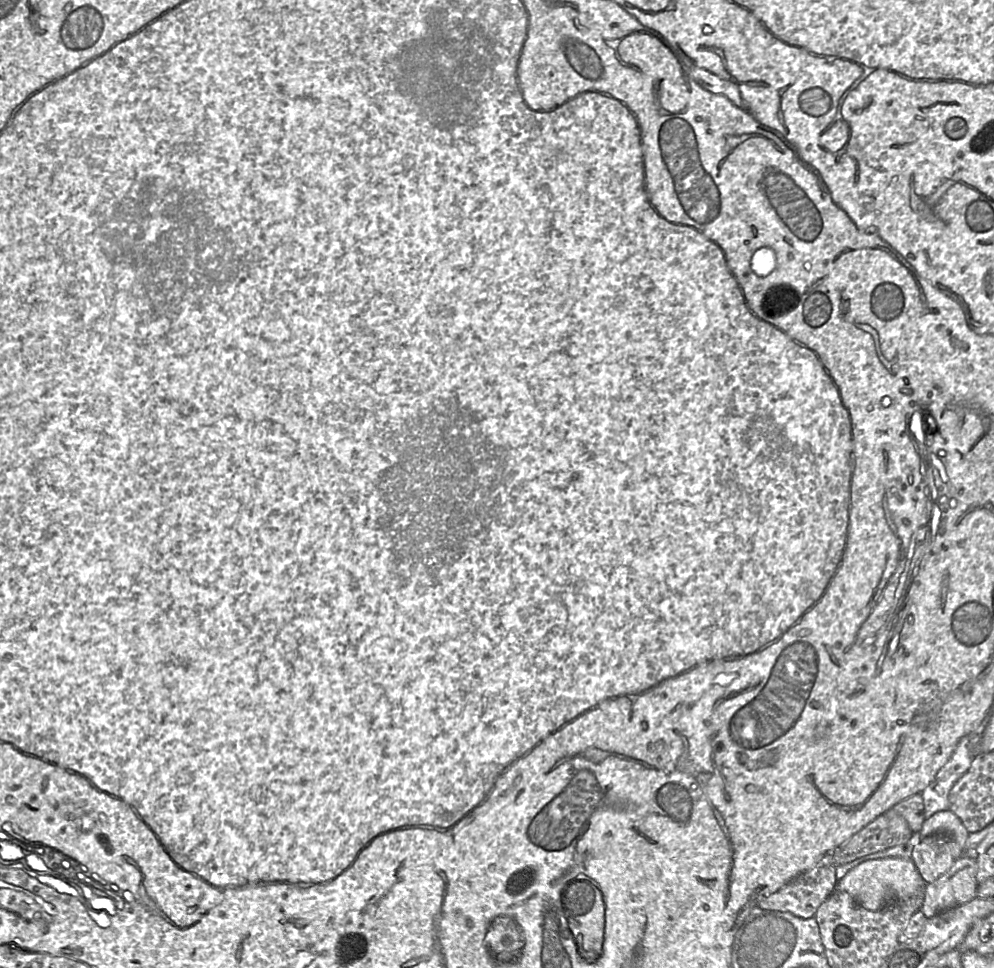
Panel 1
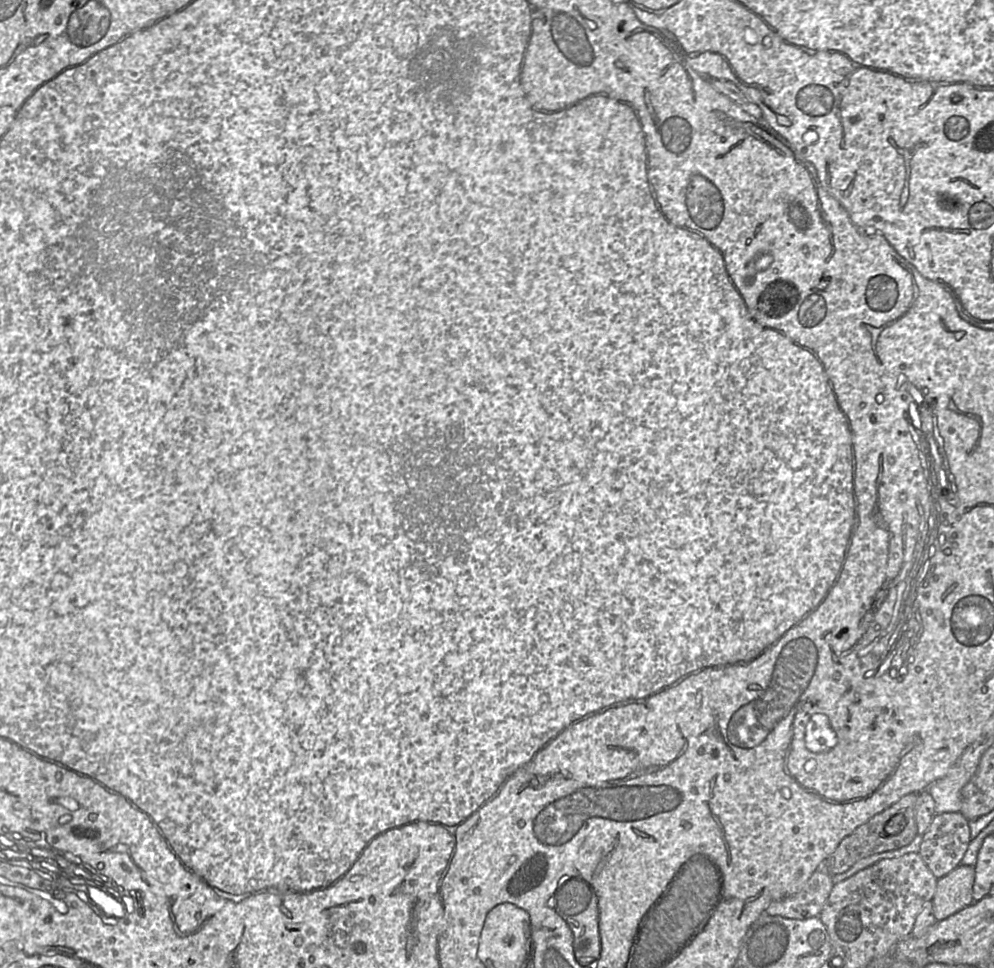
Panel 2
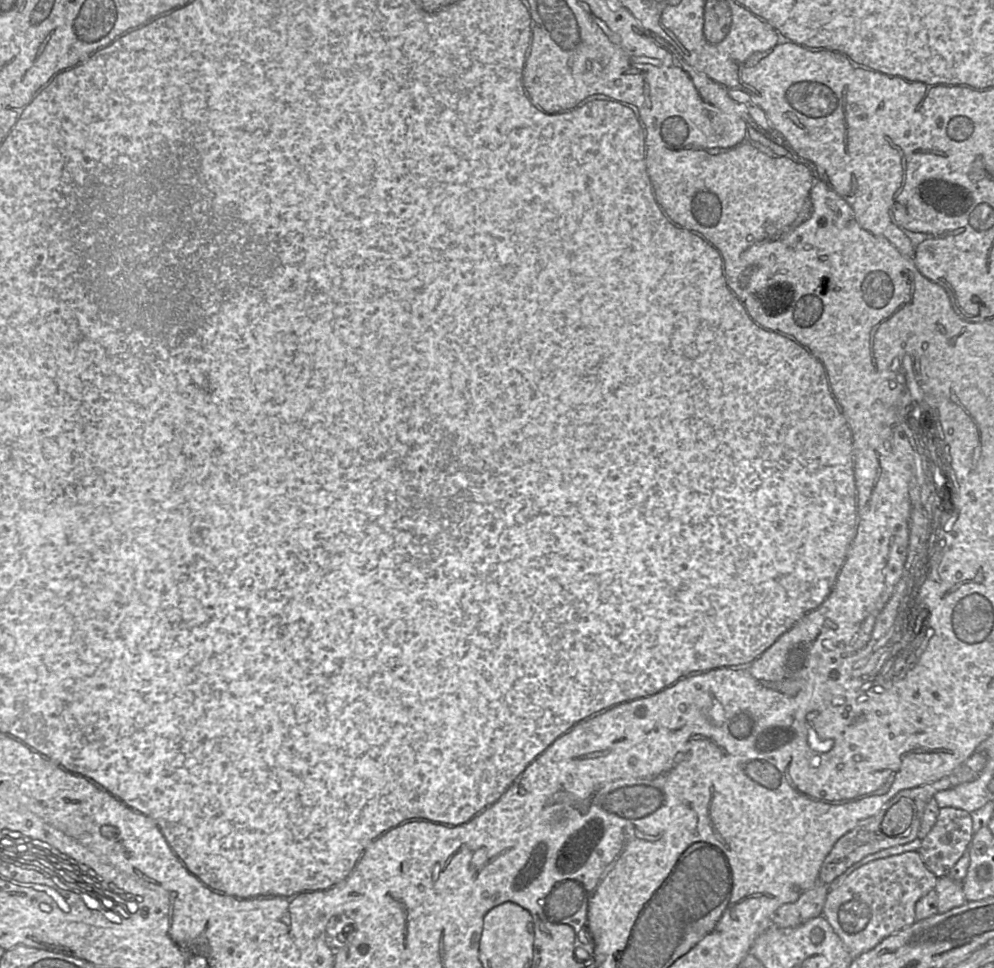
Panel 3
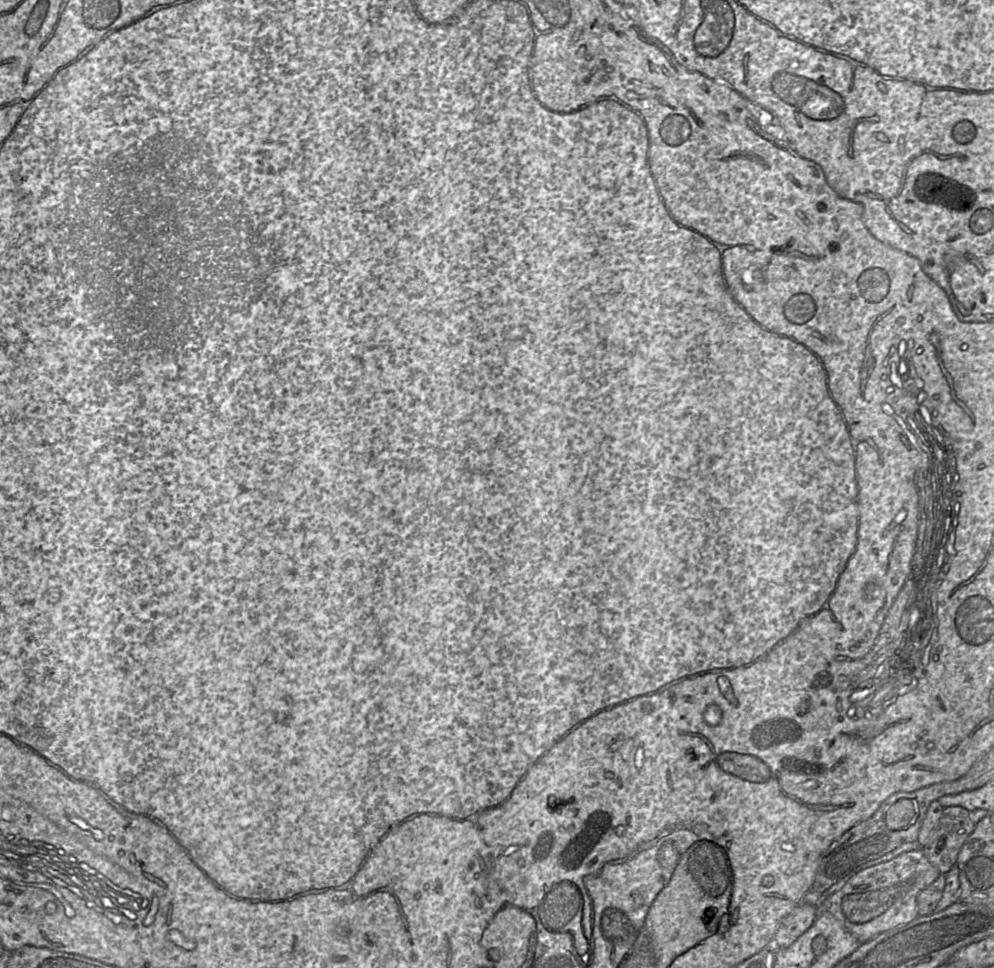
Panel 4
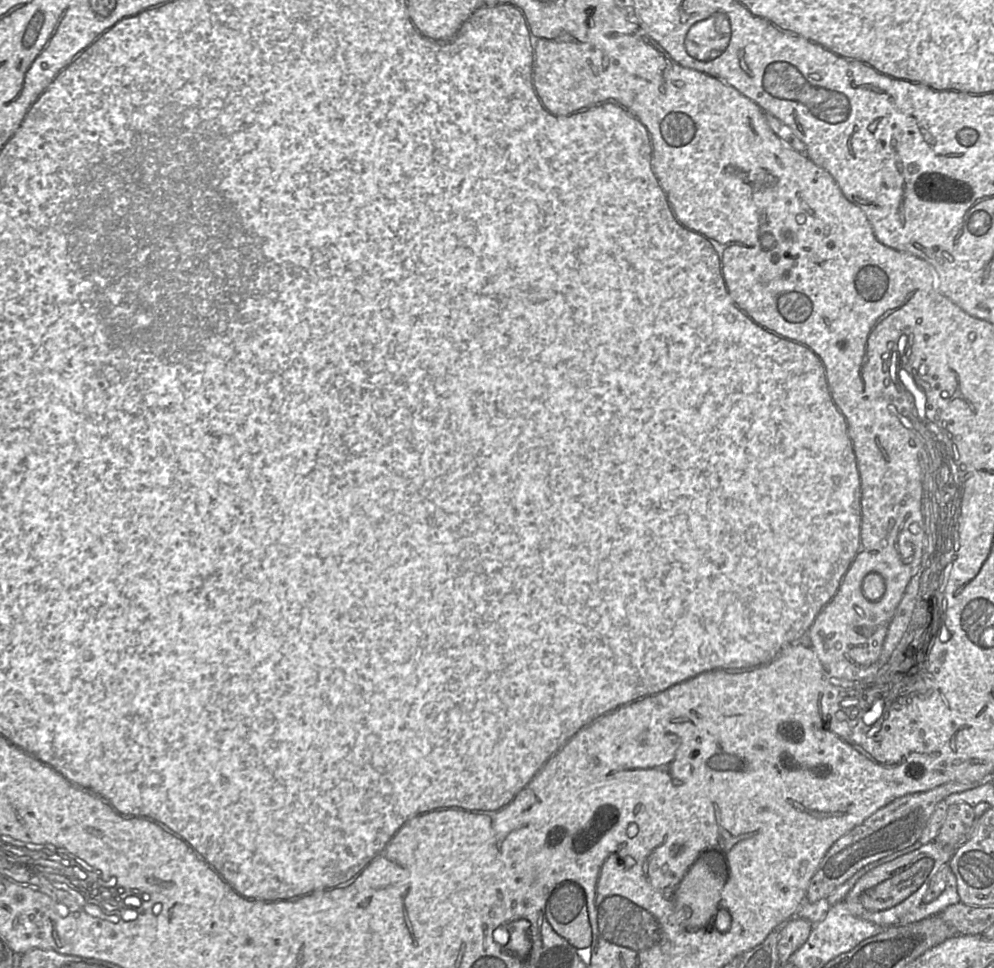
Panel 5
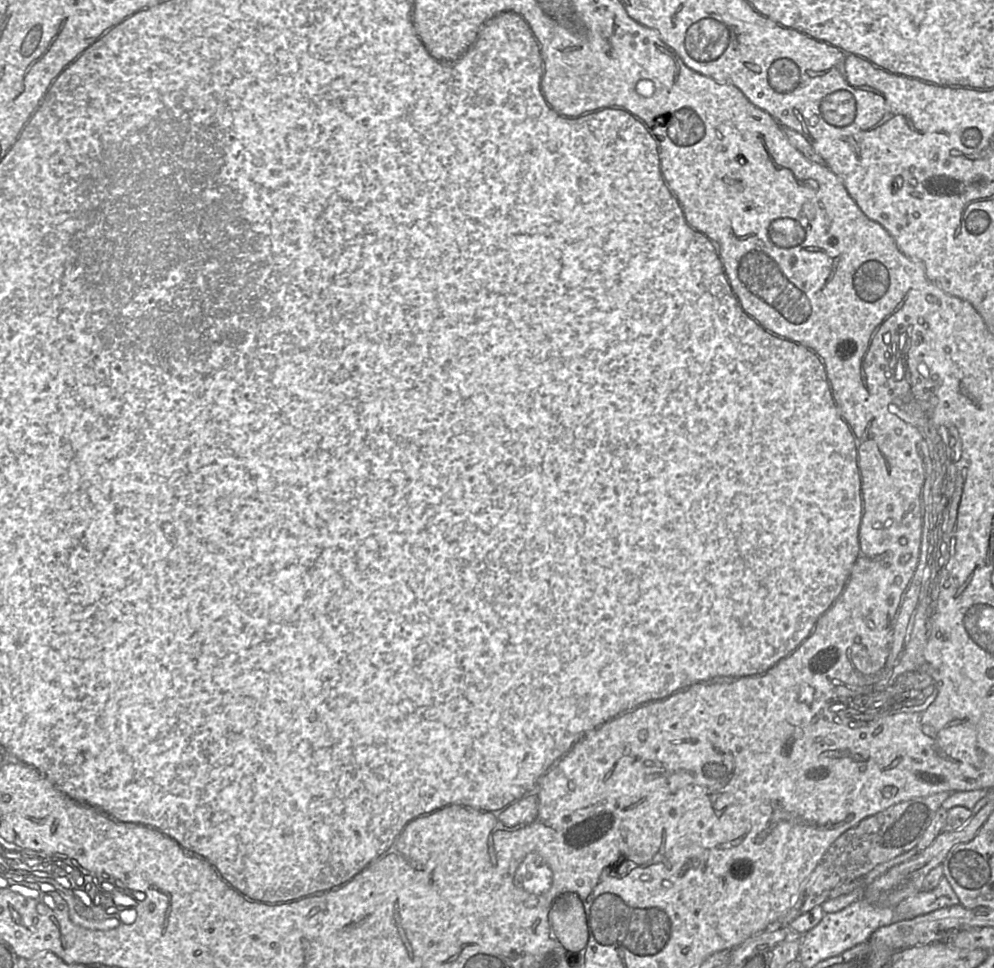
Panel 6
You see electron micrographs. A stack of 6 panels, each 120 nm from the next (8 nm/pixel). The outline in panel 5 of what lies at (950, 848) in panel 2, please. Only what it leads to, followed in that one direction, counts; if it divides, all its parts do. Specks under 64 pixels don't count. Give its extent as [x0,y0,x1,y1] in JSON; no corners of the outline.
[933,803,976,847]

